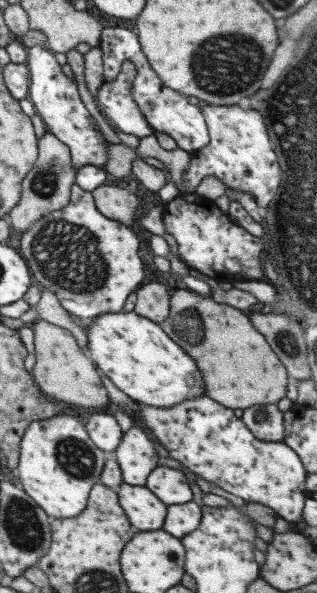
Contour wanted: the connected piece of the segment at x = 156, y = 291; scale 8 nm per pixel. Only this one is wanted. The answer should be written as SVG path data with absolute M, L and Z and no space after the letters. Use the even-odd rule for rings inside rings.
M146 283L135 289L133 311L140 317L161 324L169 312L169 296L160 283Z

